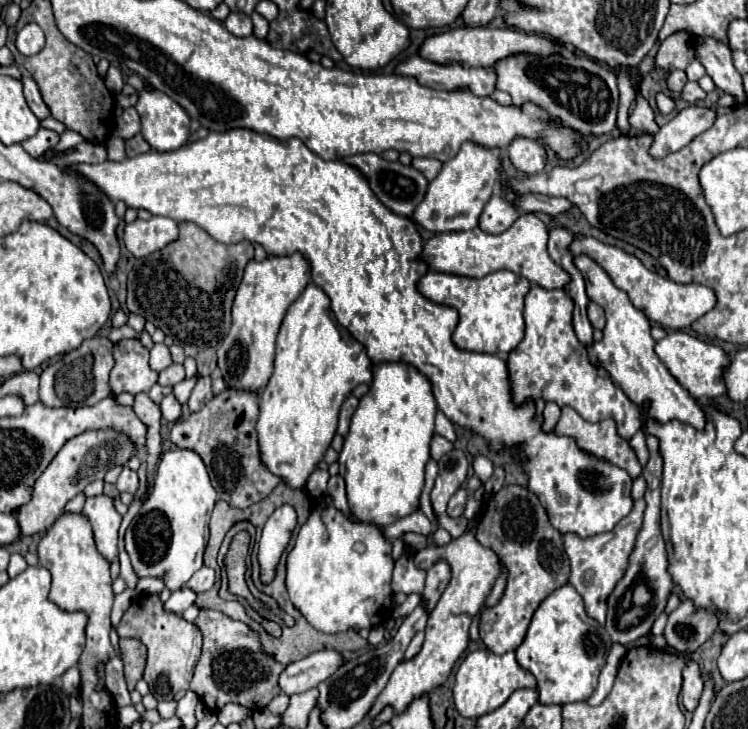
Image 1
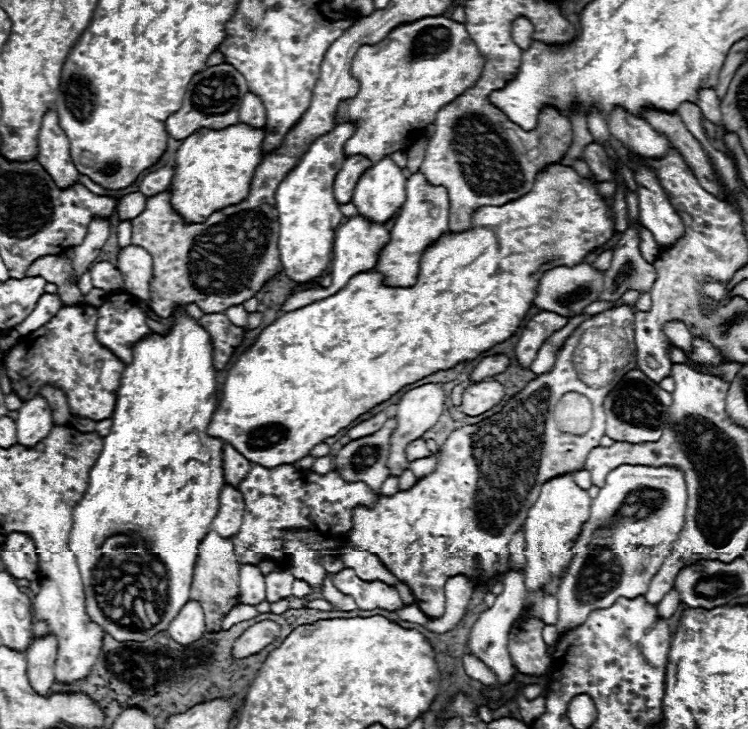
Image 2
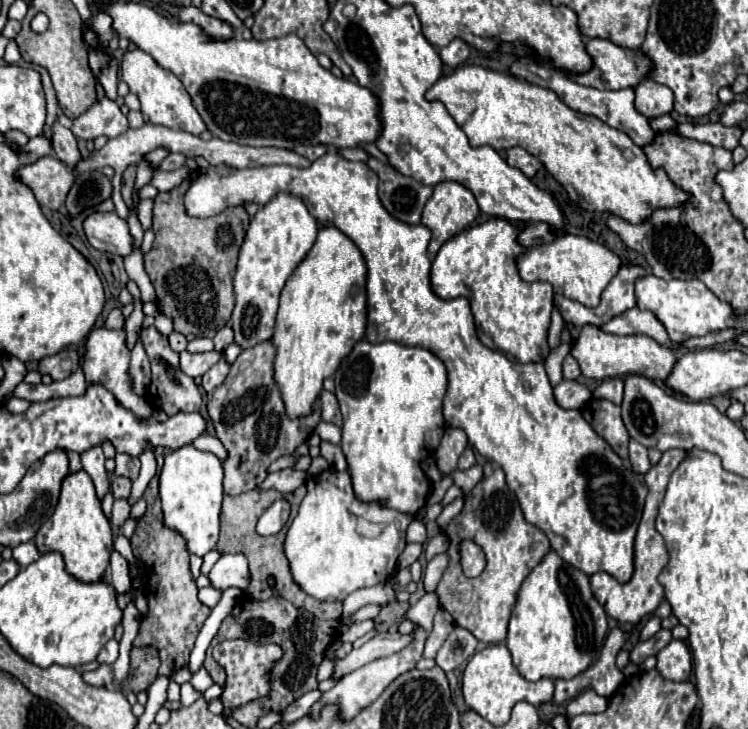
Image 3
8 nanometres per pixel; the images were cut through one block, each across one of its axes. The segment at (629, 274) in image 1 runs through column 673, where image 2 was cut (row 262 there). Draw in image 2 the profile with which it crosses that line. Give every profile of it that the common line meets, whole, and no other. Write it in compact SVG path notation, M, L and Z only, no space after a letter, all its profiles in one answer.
M342 124L332 132L316 138L294 170L276 190L276 210L280 214L280 262L284 274L298 284L306 284L328 268L332 260L334 230L342 222L342 212L332 194L332 182L344 164L344 142L354 134L354 124Z

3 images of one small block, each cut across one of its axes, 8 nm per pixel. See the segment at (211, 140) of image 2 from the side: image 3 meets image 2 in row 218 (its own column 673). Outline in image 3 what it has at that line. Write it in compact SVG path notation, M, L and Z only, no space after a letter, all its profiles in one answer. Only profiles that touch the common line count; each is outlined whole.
M458 66L450 76L442 76L428 92L428 102L442 102L456 124L464 130L470 140L470 146L490 146L494 150L508 150L514 146L528 148L544 168L566 188L572 202L578 202L582 208L592 212L612 212L632 224L638 224L650 216L654 208L670 208L688 202L688 194L674 186L666 172L652 170L642 148L636 146L628 134L608 126L596 116L580 114L568 108L552 90L540 88L526 80L518 80L482 66Z

